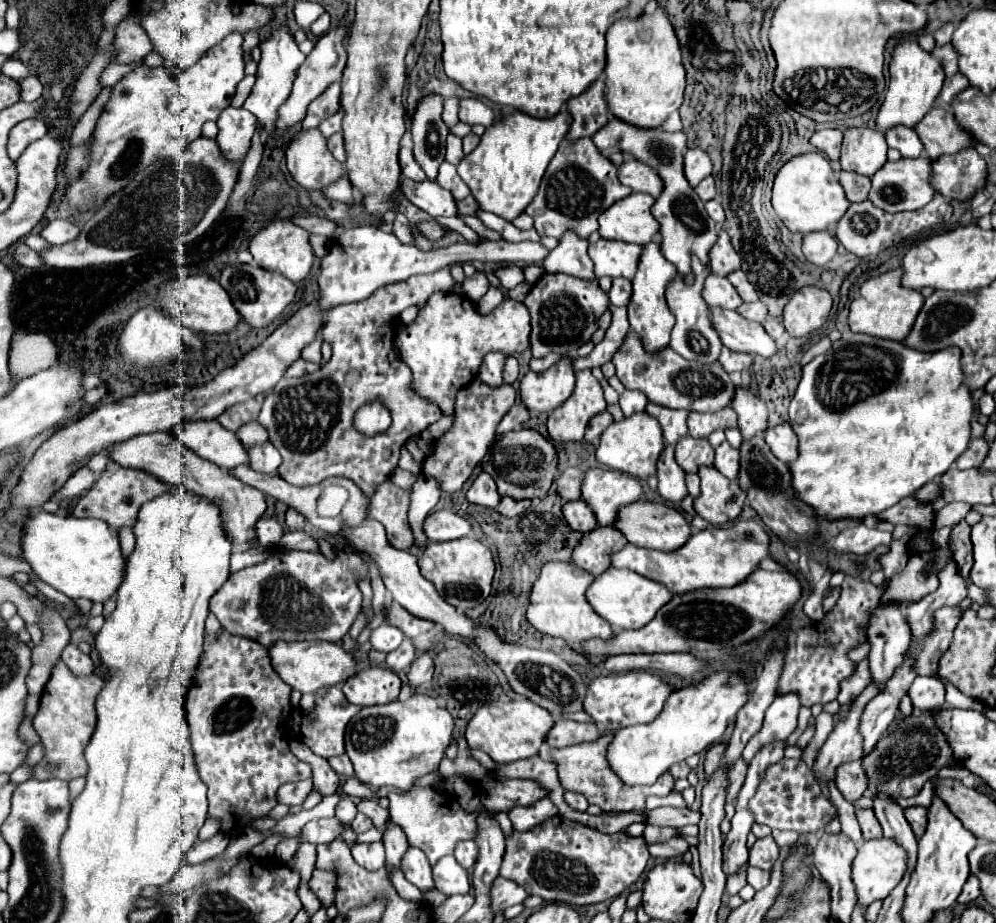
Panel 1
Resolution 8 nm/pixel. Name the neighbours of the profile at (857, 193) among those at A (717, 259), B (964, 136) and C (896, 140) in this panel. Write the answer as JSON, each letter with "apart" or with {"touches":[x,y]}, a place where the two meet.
{"A":"apart","B":"apart","C":"apart"}

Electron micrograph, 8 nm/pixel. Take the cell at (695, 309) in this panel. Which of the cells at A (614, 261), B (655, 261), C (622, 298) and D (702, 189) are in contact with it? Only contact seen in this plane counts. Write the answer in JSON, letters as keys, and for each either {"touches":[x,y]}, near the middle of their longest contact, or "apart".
{"A":"apart","B":{"touches":[669,307]},"C":"apart","D":"apart"}

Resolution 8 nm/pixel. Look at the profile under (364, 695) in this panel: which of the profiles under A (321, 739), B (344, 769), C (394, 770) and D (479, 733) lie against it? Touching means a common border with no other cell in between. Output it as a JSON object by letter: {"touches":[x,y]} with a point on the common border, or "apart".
{"A":{"touches":[347,698]},"B":"apart","C":{"touches":[379,704]},"D":"apart"}

